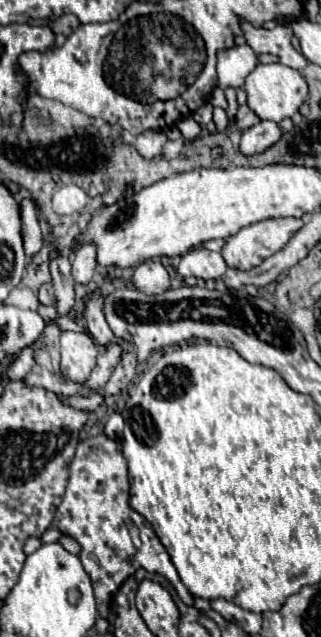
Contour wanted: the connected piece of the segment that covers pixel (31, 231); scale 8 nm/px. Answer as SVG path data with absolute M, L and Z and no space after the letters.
M32 199L22 201L22 239L24 239L24 249L28 257L34 257L44 243L40 219L36 215L36 205Z

